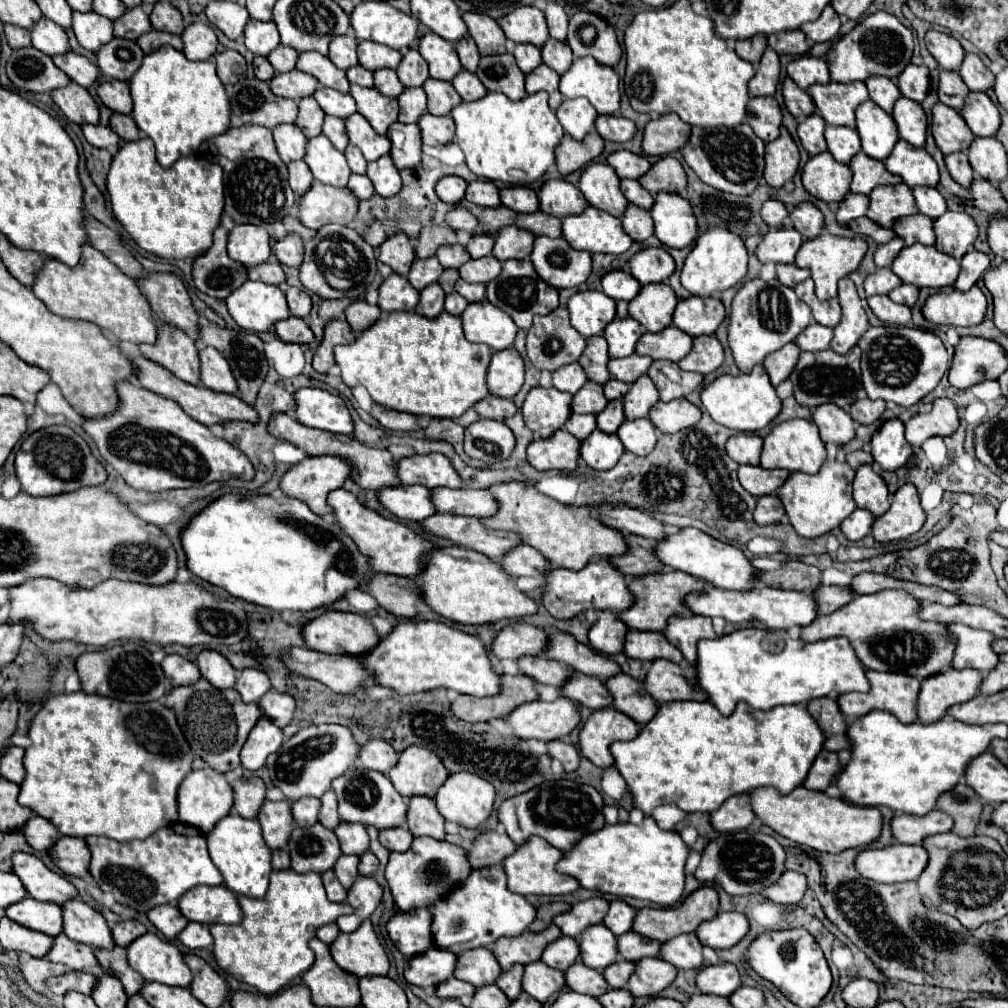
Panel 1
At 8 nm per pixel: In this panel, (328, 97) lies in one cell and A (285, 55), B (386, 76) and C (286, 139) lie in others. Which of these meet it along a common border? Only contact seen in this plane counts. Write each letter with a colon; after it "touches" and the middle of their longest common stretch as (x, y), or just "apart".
A: apart
B: apart
C: apart

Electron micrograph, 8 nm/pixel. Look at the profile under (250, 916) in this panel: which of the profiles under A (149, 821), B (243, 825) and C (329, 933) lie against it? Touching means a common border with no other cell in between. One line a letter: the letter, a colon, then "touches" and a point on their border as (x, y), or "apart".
A: apart
B: touches (261, 896)
C: touches (320, 925)

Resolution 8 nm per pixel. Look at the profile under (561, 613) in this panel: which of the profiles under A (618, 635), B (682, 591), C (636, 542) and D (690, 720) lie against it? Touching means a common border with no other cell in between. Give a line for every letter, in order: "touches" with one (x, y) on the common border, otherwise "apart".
A: touches (608, 610)
B: touches (631, 595)
C: touches (615, 566)
D: apart

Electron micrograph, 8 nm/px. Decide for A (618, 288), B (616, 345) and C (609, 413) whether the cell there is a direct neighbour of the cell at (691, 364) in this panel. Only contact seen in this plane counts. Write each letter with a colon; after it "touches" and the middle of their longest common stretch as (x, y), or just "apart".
A: apart
B: apart
C: apart

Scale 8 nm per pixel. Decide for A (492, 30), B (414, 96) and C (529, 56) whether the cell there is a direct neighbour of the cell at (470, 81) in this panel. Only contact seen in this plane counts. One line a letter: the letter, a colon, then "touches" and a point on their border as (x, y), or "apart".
A: apart
B: apart
C: apart

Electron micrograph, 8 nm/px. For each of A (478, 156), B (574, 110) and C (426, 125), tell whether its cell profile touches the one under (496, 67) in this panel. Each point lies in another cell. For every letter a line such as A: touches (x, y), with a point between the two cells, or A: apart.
A: touches (507, 96)
B: apart
C: apart

